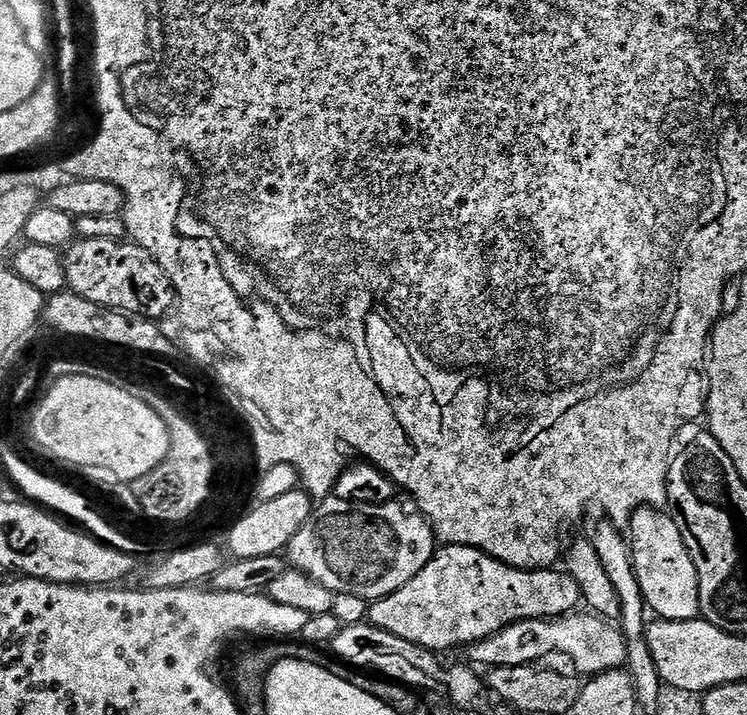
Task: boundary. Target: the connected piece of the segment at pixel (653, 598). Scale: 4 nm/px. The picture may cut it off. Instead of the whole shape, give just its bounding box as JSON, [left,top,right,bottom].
[627,508,700,620]

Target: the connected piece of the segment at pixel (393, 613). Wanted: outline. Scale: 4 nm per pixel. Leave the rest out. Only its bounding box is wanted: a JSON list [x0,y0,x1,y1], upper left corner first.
[367,544,581,654]

